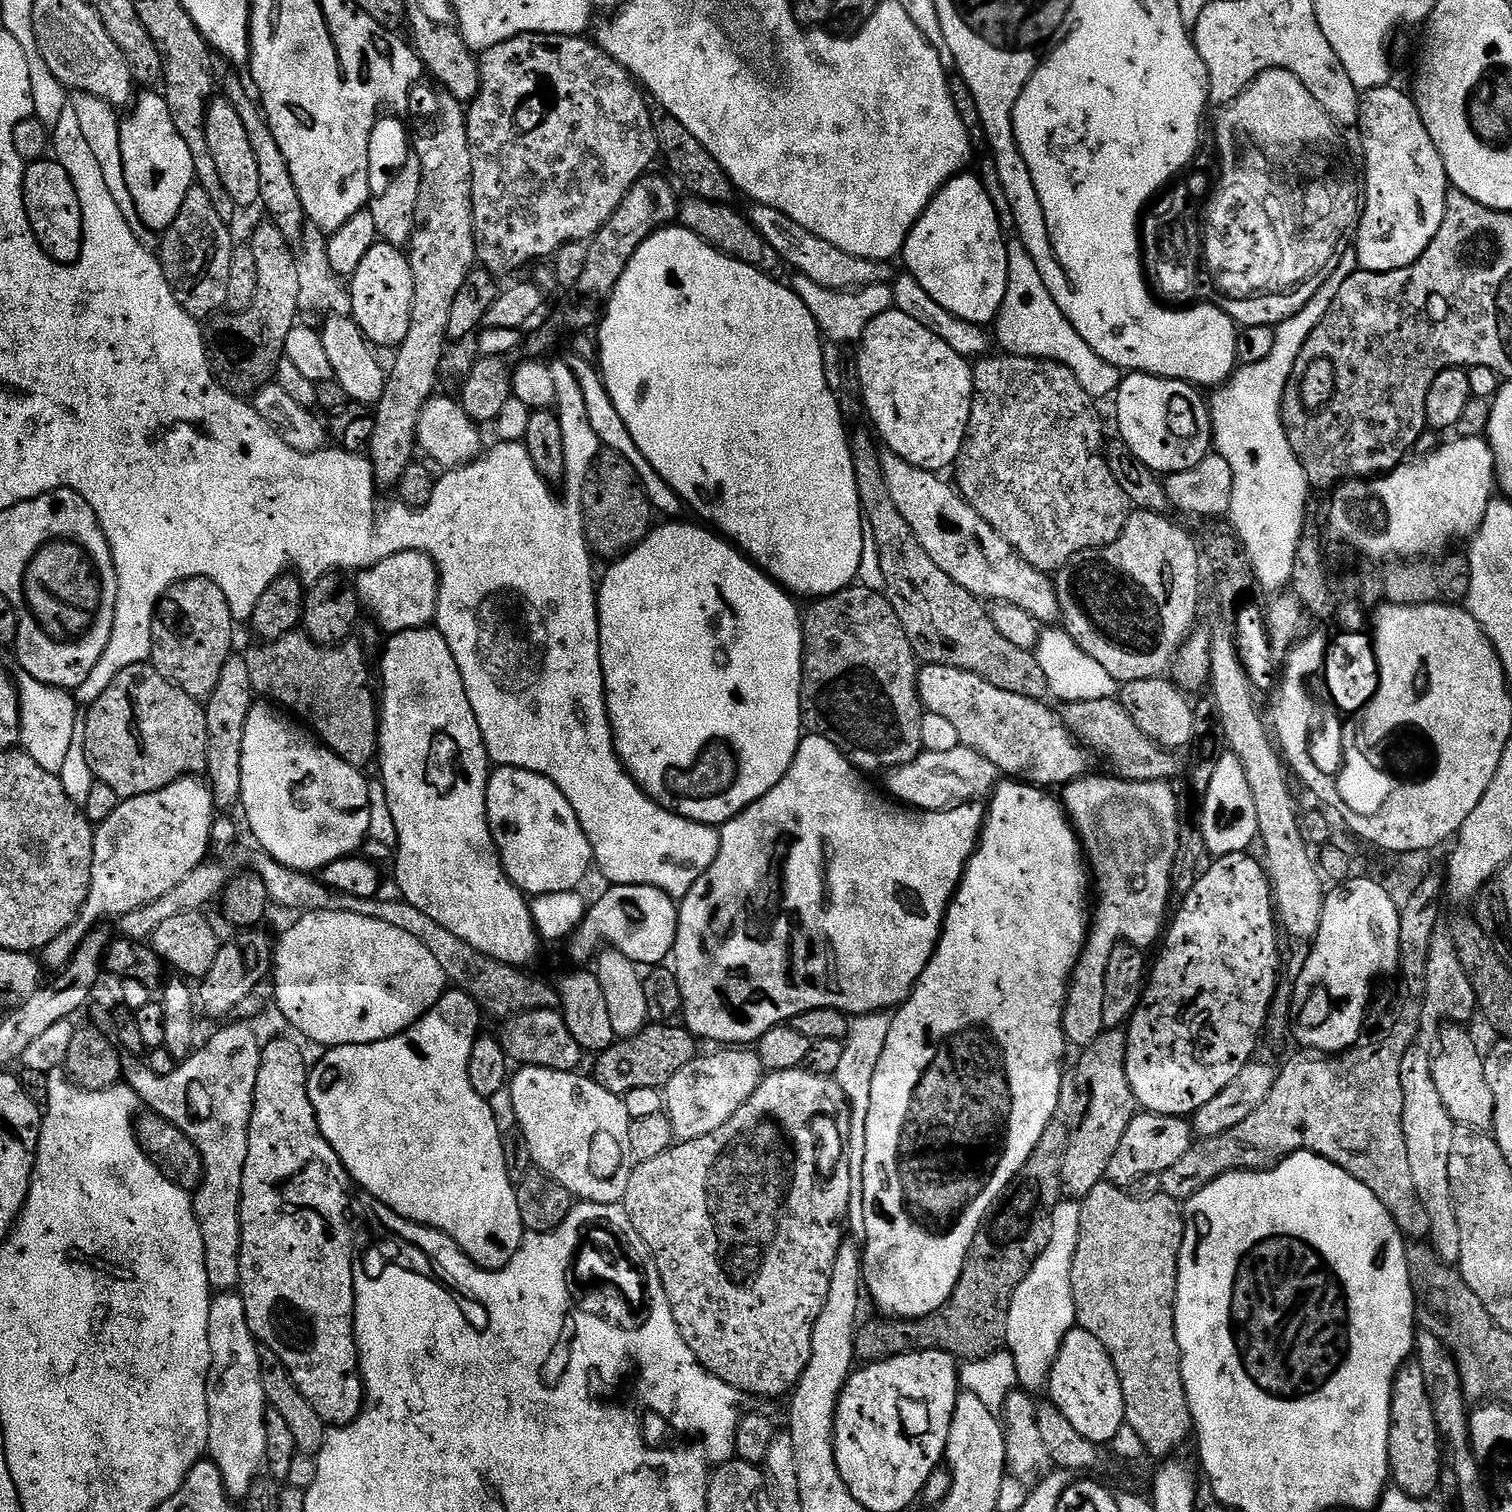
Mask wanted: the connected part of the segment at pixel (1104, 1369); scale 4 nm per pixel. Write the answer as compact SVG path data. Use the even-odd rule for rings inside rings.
M1074 1327L1066 1334L1048 1376L1046 1396L1060 1408L1060 1413L1070 1421L1074 1430L1078 1430L1078 1434L1082 1434L1082 1438L1097 1446L1111 1445L1125 1423L1118 1370L1114 1370L1114 1362L1110 1362L1110 1354L1106 1354L1102 1342L1082 1327Z

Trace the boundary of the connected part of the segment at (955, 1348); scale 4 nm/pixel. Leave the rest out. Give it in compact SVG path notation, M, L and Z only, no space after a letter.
M1065 1078L1051 1122L1042 1130L1034 1154L1026 1158L1026 1166L1018 1170L1006 1190L992 1203L988 1217L974 1234L970 1254L962 1266L954 1294L934 1314L917 1320L895 1318L865 1319L856 1330L856 1360L875 1362L903 1356L905 1352L927 1350L945 1352L957 1361L981 1360L1001 1351L1006 1344L1006 1326L1014 1290L1030 1274L1036 1259L1050 1242L1054 1208L1062 1200L1060 1183L1066 1161L1070 1125L1078 1112L1075 1079Z

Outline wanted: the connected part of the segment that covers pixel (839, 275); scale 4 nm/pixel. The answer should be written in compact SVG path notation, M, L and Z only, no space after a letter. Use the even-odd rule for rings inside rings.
M756 204L750 212L752 225L778 250L780 259L789 269L795 270L799 275L818 282L818 286L838 288L841 290L855 290L865 288L867 284L883 284L891 281L894 272L891 272L887 263L879 260L863 260L857 256L846 254L846 250L838 250L838 246L826 242L826 238L818 238L818 234L810 234L806 226L798 226L794 218L786 218L782 210L774 210L765 204Z

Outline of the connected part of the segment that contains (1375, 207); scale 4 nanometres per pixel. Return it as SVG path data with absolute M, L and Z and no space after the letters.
M1392 87L1371 88L1368 92L1363 93L1360 101L1358 133L1360 132L1360 140L1364 143L1364 176L1362 175L1362 211L1358 227L1355 229L1355 232L1357 232L1354 251L1356 253L1357 265L1366 272L1389 272L1390 270L1398 270L1399 268L1405 268L1413 264L1424 253L1426 246L1430 246L1434 234L1438 234L1438 226L1442 226L1442 218L1448 208L1446 206L1446 198L1450 191L1450 185L1448 183L1448 175L1444 169L1444 163L1438 154L1438 146L1434 146L1434 142L1422 122L1420 111L1416 109L1415 99L1409 93L1407 96L1406 93L1399 92L1398 89Z

